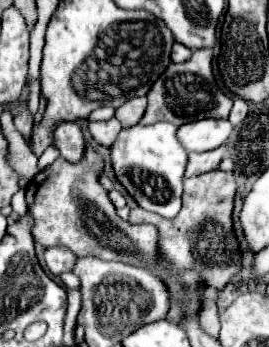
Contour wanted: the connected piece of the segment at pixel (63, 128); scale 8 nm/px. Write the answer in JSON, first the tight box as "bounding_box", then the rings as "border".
{"bounding_box":[55,122,87,162],"border":[[[63,122],[55,130],[55,146],[59,148],[61,156],[69,162],[79,162],[87,148],[83,132],[75,122]]]}

